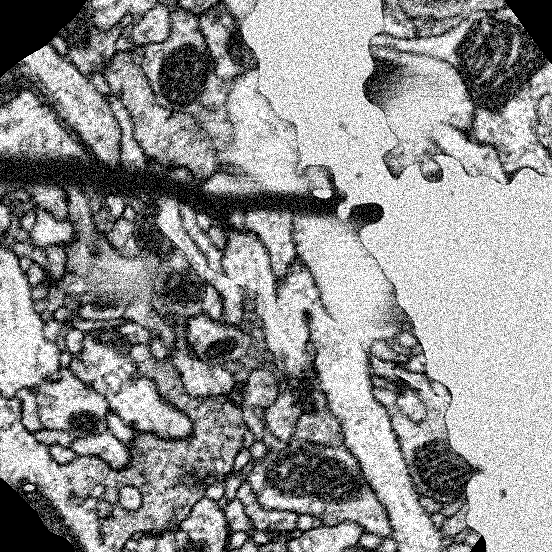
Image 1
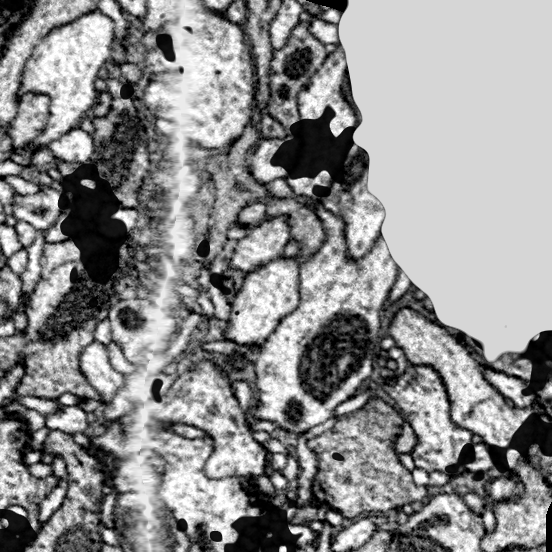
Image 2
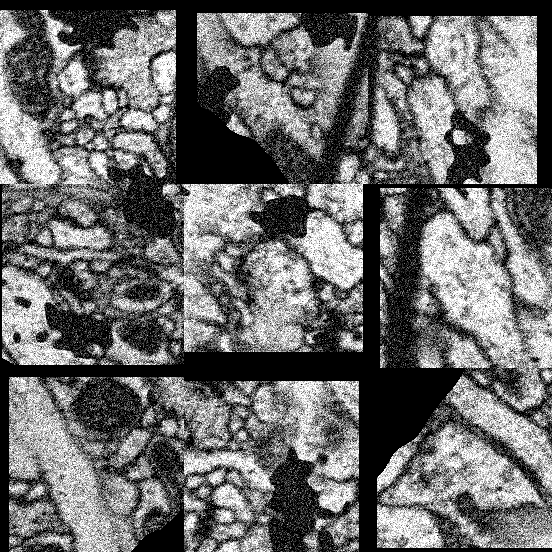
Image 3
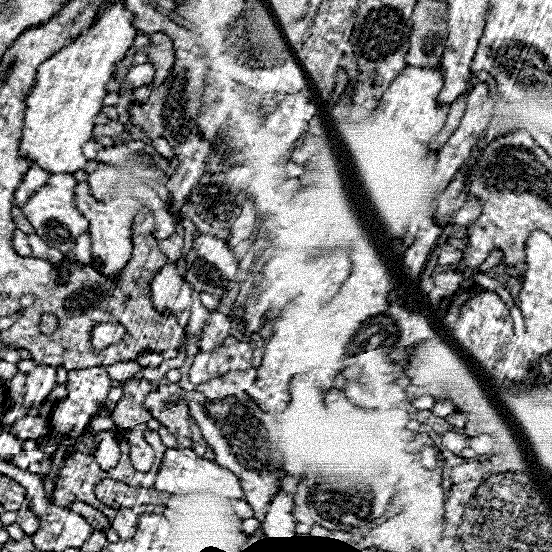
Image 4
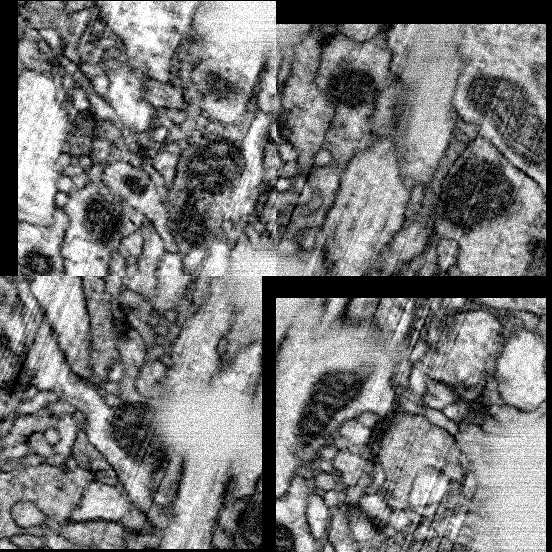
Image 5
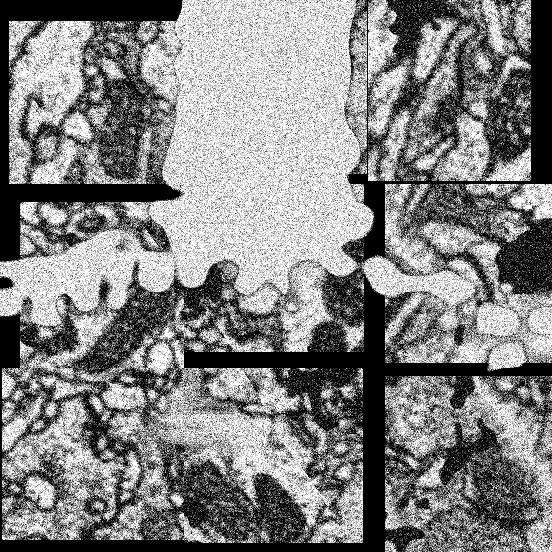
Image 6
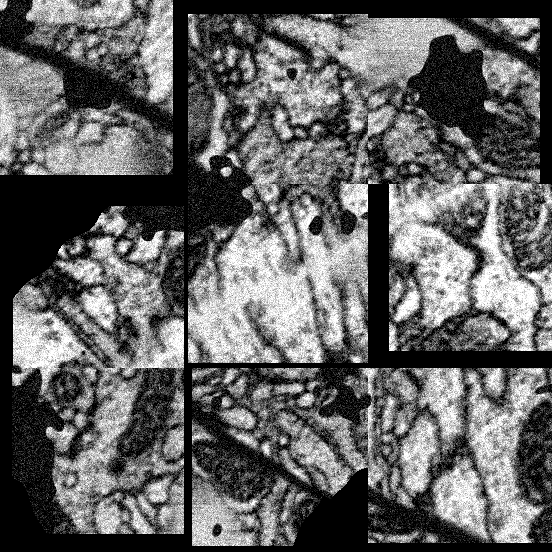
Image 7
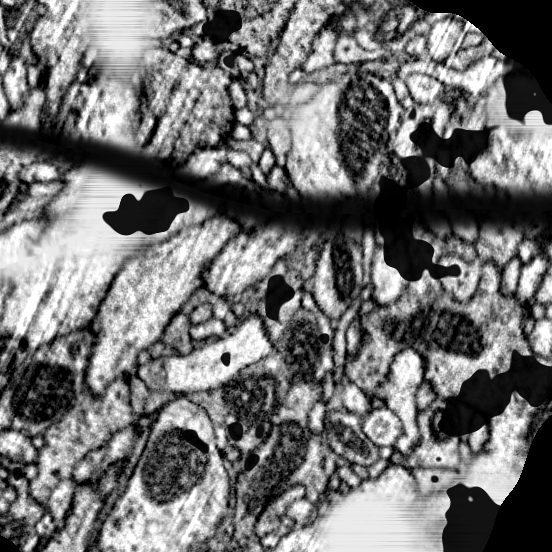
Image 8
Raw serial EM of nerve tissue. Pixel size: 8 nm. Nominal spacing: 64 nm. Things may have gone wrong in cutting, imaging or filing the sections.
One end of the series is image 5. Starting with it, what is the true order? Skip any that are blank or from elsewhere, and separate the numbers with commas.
5, 3, 1, 4, 8, 7, 6, 2

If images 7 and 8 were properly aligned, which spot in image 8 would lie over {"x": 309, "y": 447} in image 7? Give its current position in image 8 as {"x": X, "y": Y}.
{"x": 291, "y": 48}

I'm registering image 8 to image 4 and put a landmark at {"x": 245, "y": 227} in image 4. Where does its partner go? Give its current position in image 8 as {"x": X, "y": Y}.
{"x": 296, "y": 303}

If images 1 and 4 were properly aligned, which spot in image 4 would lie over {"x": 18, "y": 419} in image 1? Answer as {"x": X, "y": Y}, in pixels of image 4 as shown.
{"x": 9, "y": 190}

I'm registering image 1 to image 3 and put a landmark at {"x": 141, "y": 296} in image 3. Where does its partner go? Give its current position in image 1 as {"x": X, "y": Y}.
{"x": 111, "y": 300}

